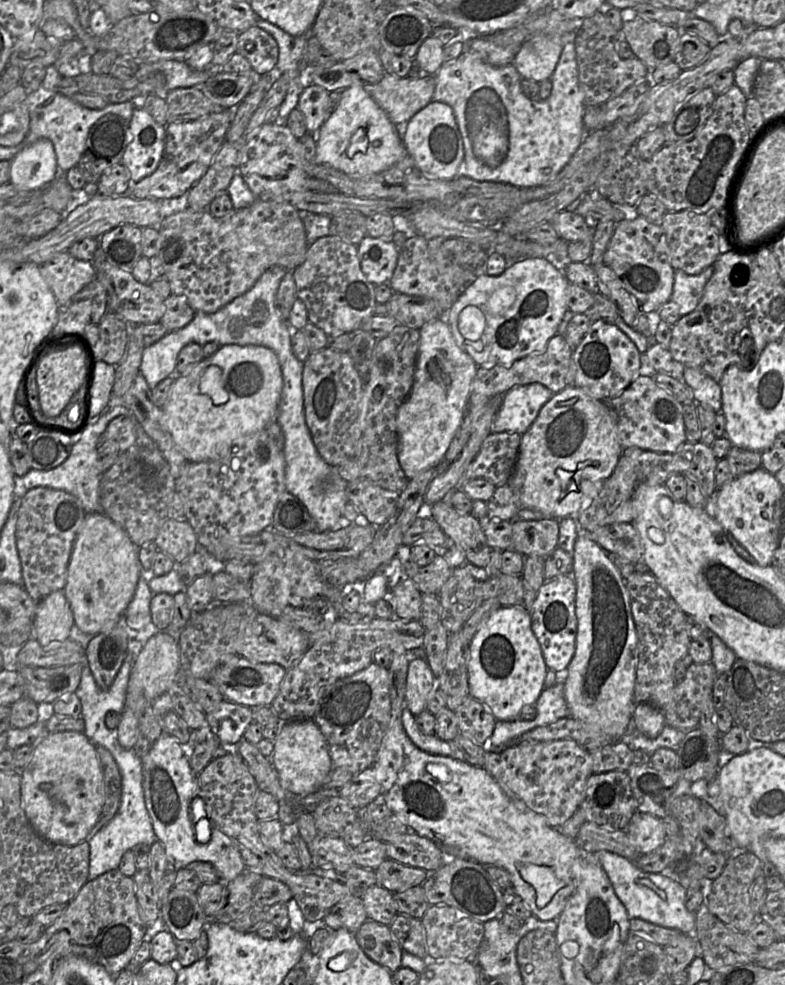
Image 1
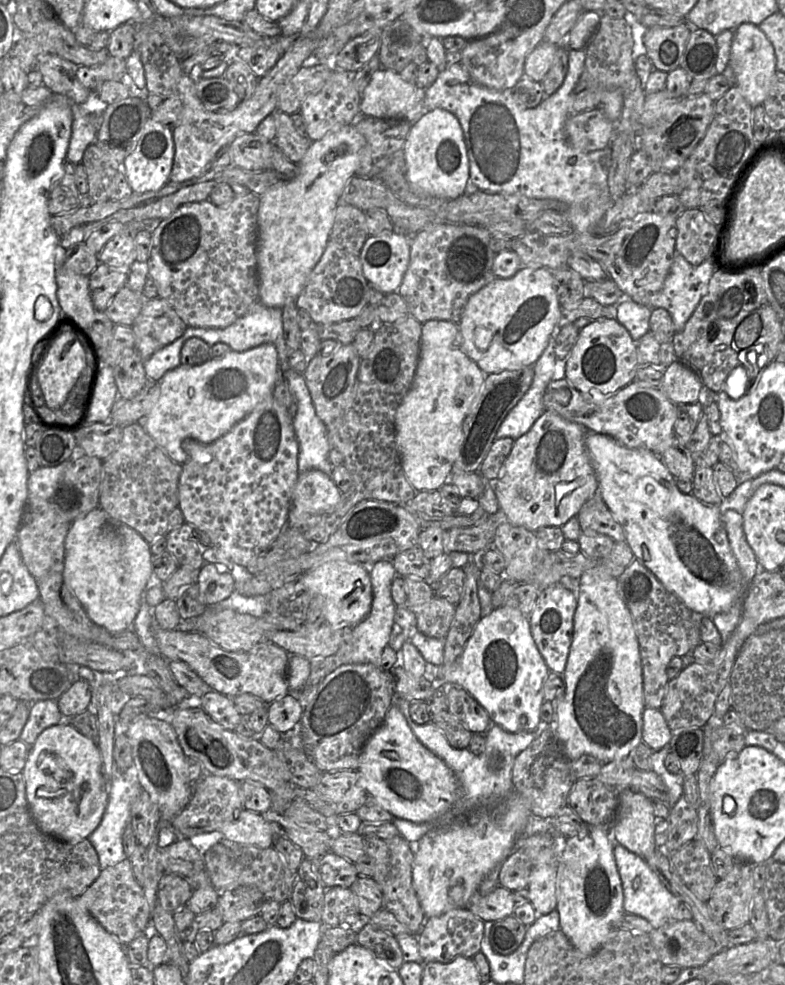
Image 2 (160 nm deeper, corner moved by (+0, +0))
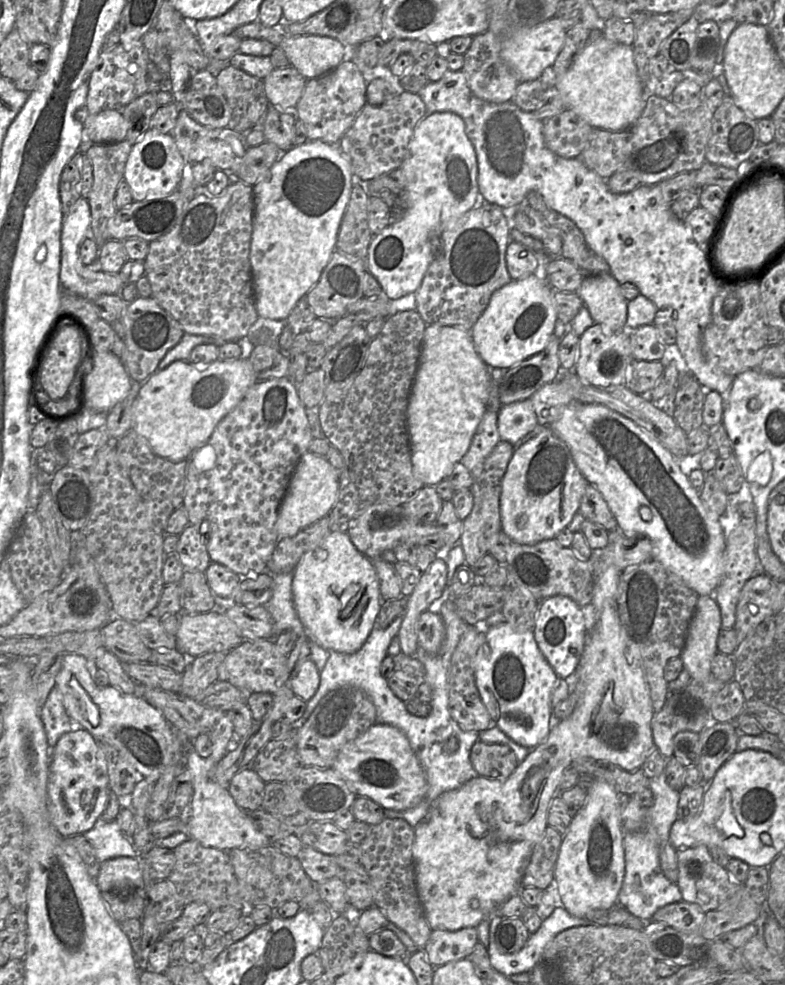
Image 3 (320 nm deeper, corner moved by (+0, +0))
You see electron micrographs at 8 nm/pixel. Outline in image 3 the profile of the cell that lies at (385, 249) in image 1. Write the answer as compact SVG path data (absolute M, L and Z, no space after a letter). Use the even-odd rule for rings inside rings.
M434 112L418 123L400 169L404 175L407 209L401 220L391 223L372 238L365 259L367 271L376 278L383 289L383 295L393 300L414 293L420 287L431 262L442 253L442 232L474 208L480 197L476 152L466 135L462 118L455 113Z

